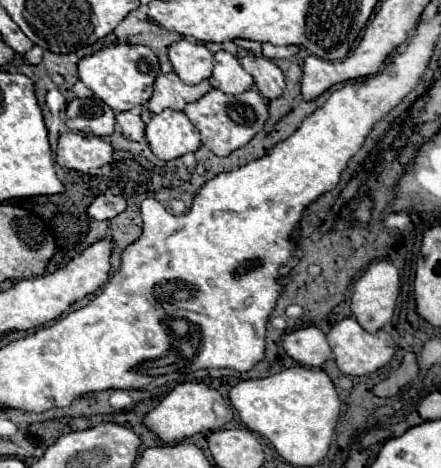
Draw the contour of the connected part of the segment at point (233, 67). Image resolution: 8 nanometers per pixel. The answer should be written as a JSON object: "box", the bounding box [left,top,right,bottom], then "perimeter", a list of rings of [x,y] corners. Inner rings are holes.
{"box":[212,51,254,95],"perimeter":[[[218,51],[214,55],[214,73],[212,73],[212,85],[224,93],[240,95],[248,91],[254,85],[252,75],[248,75],[238,59],[228,51]]]}

